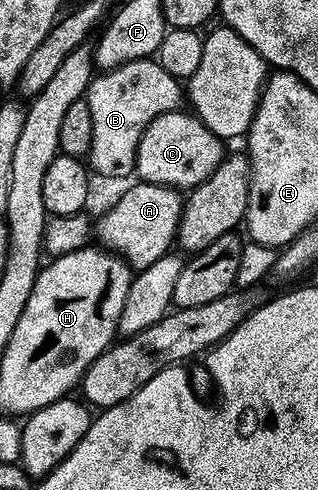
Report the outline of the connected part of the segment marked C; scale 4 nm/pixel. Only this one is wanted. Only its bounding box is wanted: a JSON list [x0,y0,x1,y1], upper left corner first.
[136,111,225,191]

